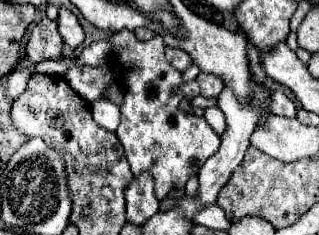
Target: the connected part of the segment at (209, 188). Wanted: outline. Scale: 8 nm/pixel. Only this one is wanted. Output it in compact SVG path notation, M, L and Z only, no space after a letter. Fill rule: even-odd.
M224 89L224 91L218 95L218 107L220 107L220 109L224 111L224 115L226 115L228 131L222 135L222 145L220 145L218 153L212 155L212 157L204 163L204 167L200 169L200 173L198 173L198 181L200 181L200 195L198 195L198 201L192 201L192 199L188 199L188 197L182 197L180 203L178 203L178 205L184 209L184 215L186 215L188 219L192 219L192 215L194 215L194 211L196 211L198 207L210 205L210 203L216 201L216 197L218 197L218 193L220 193L220 187L224 187L224 183L228 183L228 179L232 177L232 169L236 169L236 167L242 163L244 151L246 151L248 145L250 145L252 131L256 129L256 111L244 107L244 105L234 97L234 93L232 93L230 89Z

